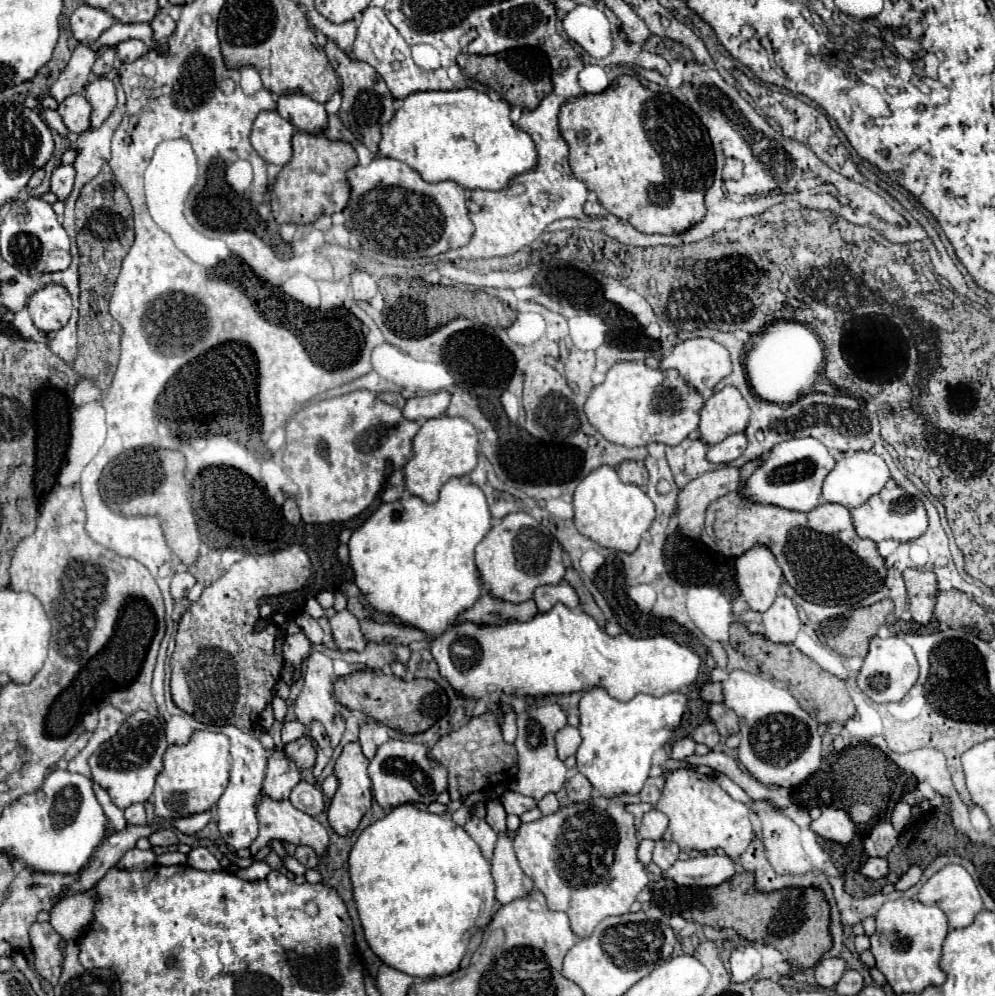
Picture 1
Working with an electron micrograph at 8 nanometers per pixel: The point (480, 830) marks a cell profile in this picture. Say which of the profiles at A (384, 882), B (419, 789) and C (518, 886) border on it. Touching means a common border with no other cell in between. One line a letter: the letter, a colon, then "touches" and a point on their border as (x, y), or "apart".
A: touches (476, 843)
B: apart
C: touches (494, 846)

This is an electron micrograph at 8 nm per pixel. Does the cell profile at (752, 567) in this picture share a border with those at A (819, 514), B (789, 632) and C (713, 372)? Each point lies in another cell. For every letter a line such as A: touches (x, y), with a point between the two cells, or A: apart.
A: touches (771, 552)
B: touches (771, 604)
C: apart

